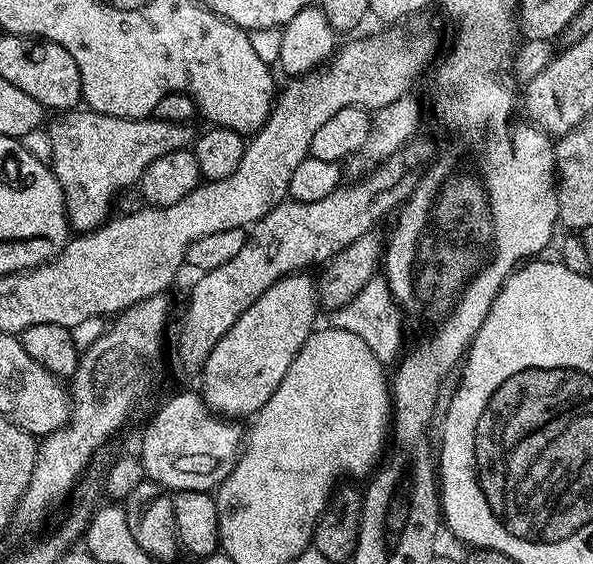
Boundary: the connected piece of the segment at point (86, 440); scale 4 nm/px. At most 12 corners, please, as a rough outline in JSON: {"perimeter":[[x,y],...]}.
{"perimeter":[[166,294],[82,348],[71,420],[42,436],[18,522],[39,523],[150,393]]}

